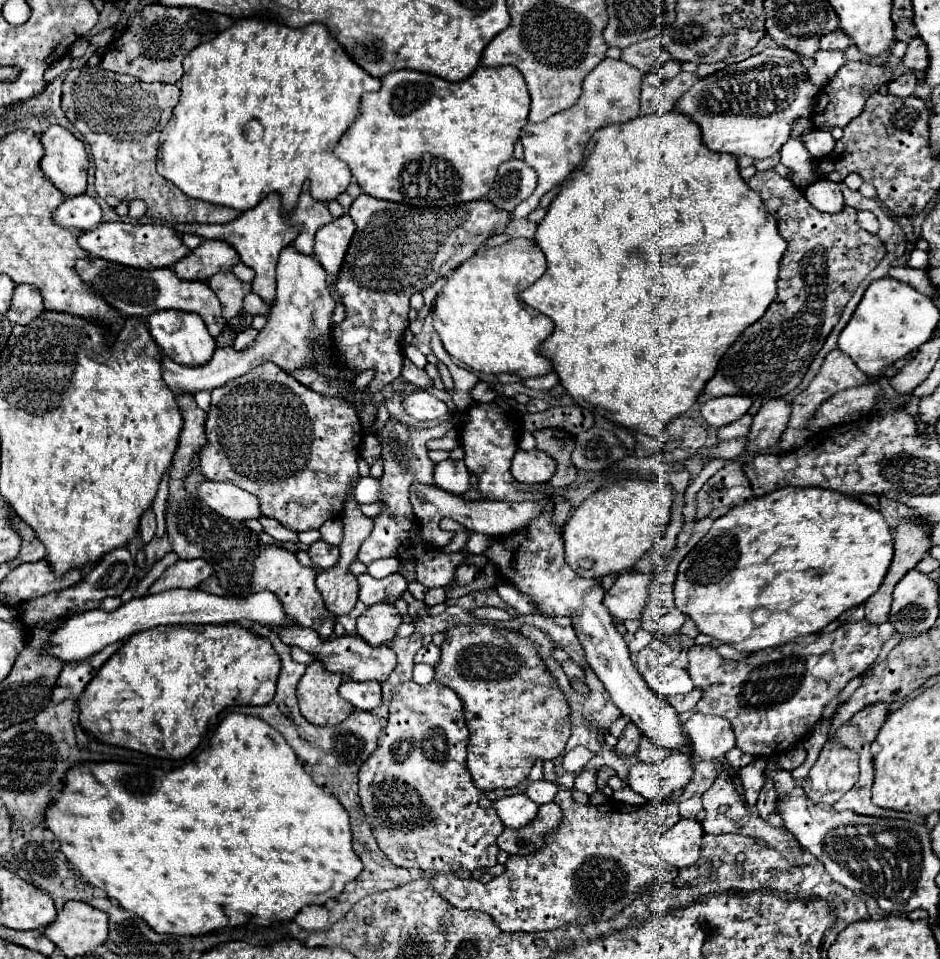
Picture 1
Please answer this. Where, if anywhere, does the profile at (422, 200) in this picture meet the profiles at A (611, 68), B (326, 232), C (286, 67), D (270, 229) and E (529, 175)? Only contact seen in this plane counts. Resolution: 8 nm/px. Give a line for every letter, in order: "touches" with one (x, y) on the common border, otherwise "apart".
A: touches (521, 130)
B: apart
C: touches (349, 126)
D: apart
E: touches (496, 174)

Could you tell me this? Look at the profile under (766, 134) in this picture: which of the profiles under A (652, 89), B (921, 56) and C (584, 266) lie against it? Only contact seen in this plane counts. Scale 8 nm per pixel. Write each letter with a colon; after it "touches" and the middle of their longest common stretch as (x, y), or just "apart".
A: touches (684, 92)
B: apart
C: touches (701, 135)

